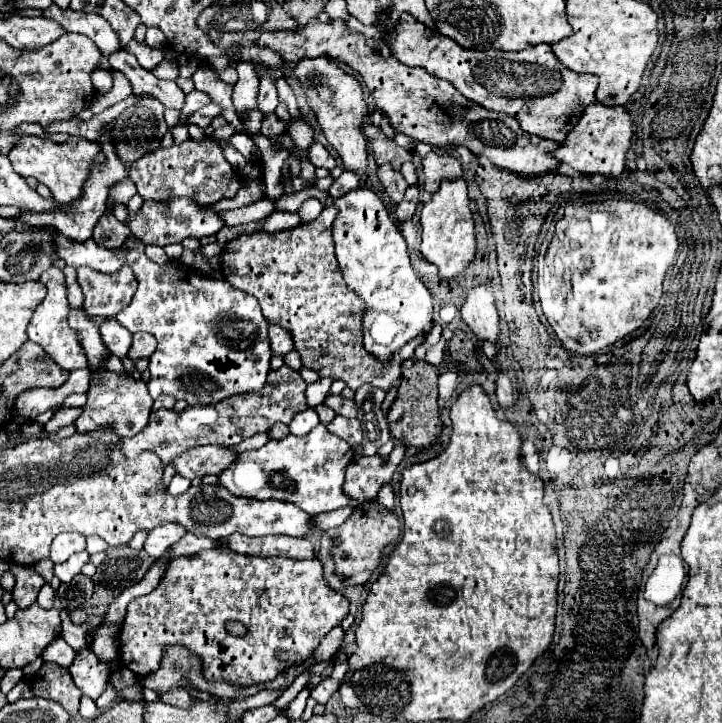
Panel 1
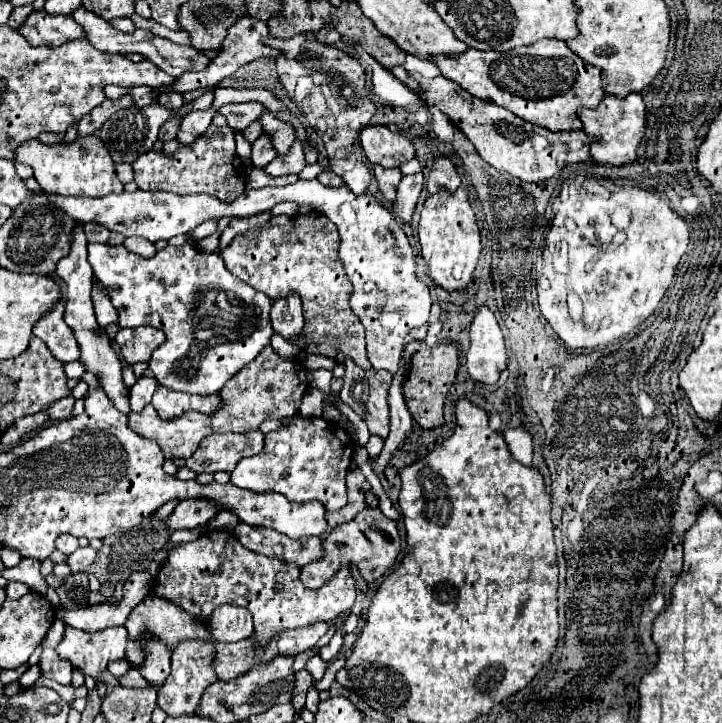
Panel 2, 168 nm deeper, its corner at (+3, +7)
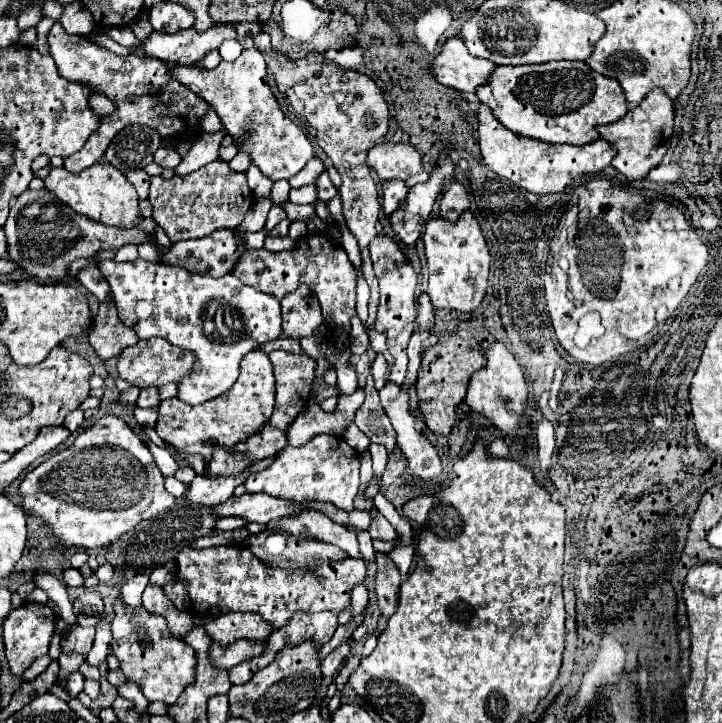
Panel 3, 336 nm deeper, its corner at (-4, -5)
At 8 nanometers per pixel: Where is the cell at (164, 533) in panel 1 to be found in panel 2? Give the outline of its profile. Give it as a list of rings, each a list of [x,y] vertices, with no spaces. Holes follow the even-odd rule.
[[[184,500],[178,502],[174,512],[166,518],[168,532],[174,530],[192,530],[206,524],[212,516],[216,516],[218,508],[208,500]]]

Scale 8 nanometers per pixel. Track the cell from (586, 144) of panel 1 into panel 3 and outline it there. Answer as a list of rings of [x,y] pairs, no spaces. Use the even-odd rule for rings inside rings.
[[[655,88],[651,92],[651,96],[647,96],[637,108],[629,110],[625,118],[621,118],[619,122],[605,124],[605,126],[597,128],[601,138],[617,148],[617,156],[613,158],[613,166],[629,180],[645,178],[649,174],[649,170],[655,168],[663,160],[663,156],[667,152],[669,138],[673,134],[673,118],[675,118],[673,106],[675,106],[673,100],[661,88]]]

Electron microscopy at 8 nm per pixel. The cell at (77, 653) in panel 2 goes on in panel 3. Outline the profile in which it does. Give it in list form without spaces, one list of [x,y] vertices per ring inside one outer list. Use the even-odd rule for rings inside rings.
[[[75,624],[69,630],[65,630],[61,648],[63,648],[63,652],[87,654],[93,646],[93,638],[95,638],[95,628],[83,628],[83,626]]]

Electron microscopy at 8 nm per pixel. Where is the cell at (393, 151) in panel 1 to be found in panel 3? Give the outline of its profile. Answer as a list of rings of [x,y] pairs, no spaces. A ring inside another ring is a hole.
[[[385,142],[377,144],[371,148],[367,154],[367,164],[373,168],[379,176],[379,180],[407,180],[413,174],[419,174],[423,170],[421,156],[411,144],[395,144],[395,142]]]

